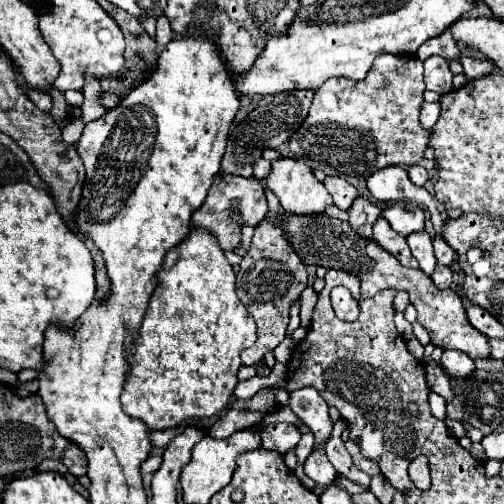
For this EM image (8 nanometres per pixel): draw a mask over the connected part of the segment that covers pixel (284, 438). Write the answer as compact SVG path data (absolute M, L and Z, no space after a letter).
M279 423L279 425L269 425L268 427L269 429L263 429L263 447L265 449L273 449L273 451L279 451L285 455L301 439L299 429L292 424Z

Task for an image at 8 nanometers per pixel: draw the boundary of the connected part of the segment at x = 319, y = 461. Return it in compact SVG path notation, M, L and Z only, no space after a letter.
M313 451L313 453L307 457L307 461L305 461L303 467L305 467L307 477L311 477L311 479L313 479L317 485L321 485L321 487L327 487L327 483L331 483L331 481L335 479L335 475L337 475L337 471L335 471L335 467L329 463L325 451Z

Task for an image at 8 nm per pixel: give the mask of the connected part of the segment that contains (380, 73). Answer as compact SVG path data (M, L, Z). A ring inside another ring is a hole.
M383 53L375 59L365 79L361 81L329 79L327 83L323 83L323 87L315 91L315 99L311 103L307 119L303 121L299 131L295 131L295 135L291 135L289 139L289 153L299 161L309 161L311 165L317 167L329 165L343 175L363 177L363 179L389 165L399 165L399 167L417 165L421 163L433 133L433 129L423 129L419 121L421 105L425 103L423 93L425 93L423 61L419 61L413 55Z

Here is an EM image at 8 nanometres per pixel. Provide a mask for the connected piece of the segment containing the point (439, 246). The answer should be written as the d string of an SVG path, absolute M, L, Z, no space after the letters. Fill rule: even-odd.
M435 237L433 239L433 247L435 247L435 257L437 257L437 263L439 265L451 265L453 259L455 259L455 251L445 243L443 237Z

